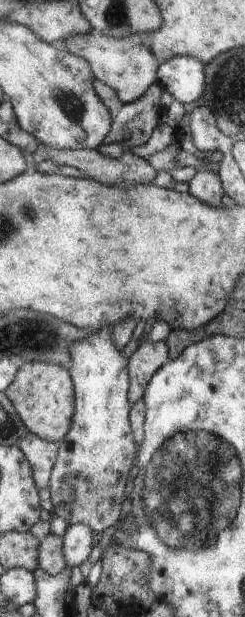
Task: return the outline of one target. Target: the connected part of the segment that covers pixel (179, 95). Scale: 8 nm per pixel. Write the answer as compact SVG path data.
M175 56L158 65L157 83L179 102L193 102L206 87L204 65L200 60L189 56Z

